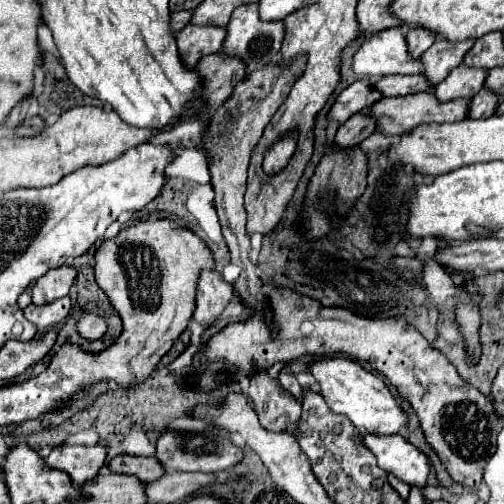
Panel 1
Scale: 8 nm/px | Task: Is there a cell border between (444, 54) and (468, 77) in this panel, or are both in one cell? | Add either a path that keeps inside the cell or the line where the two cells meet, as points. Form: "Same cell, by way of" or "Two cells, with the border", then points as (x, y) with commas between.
Two cells, with the border (433, 90), (457, 66), (463, 63)

